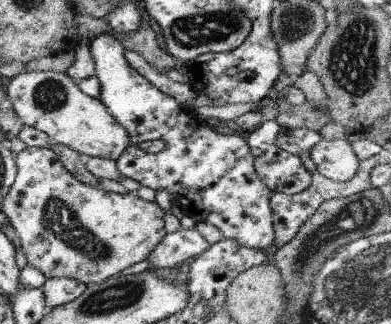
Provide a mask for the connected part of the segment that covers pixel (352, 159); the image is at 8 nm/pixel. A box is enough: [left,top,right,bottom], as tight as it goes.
[309,138,360,181]

